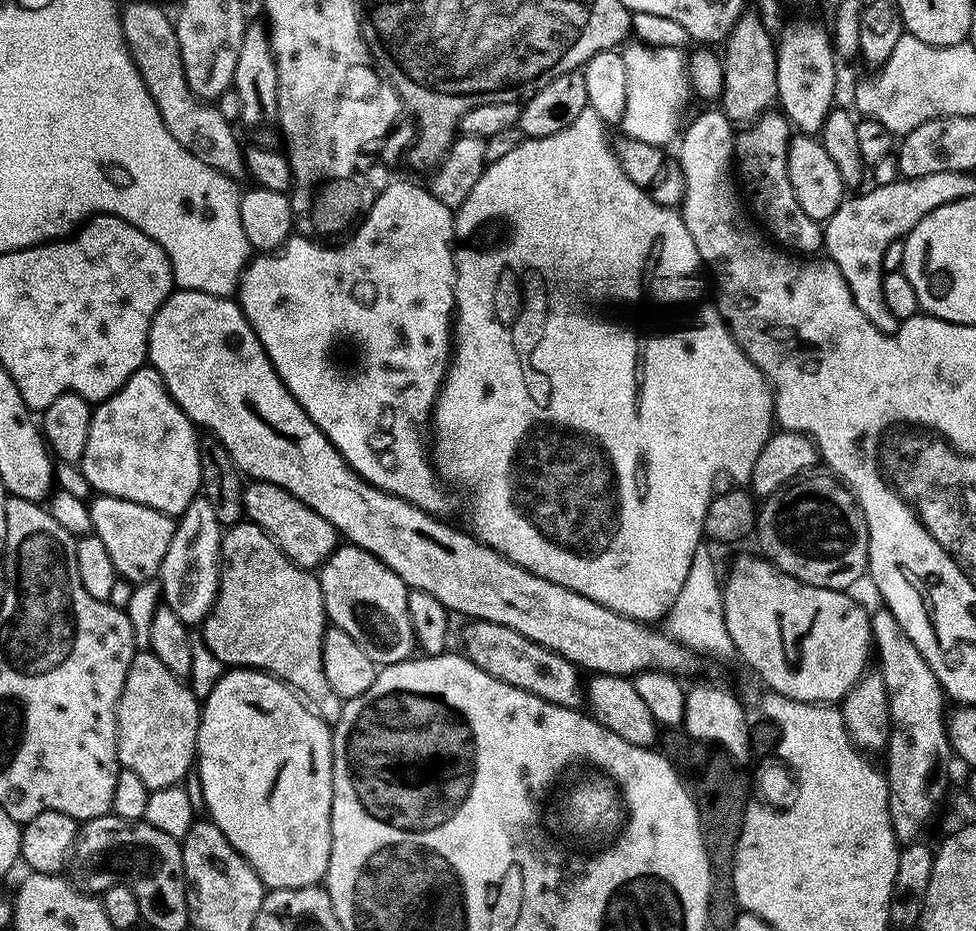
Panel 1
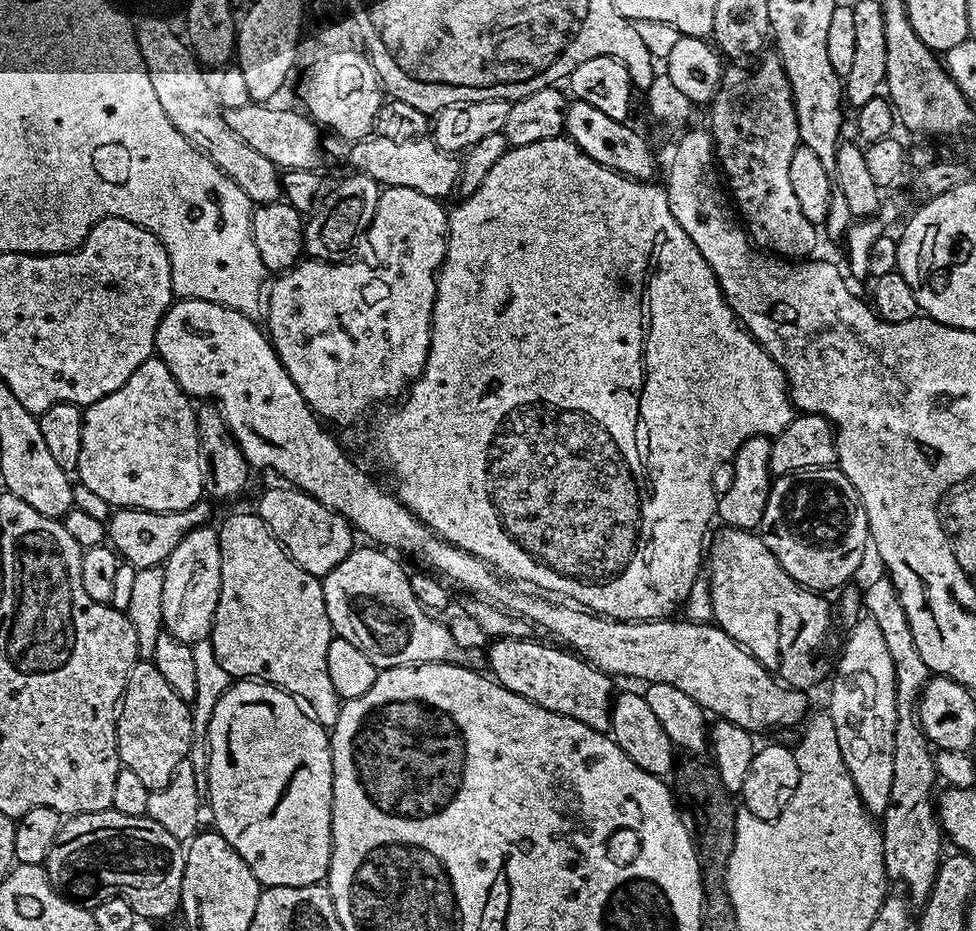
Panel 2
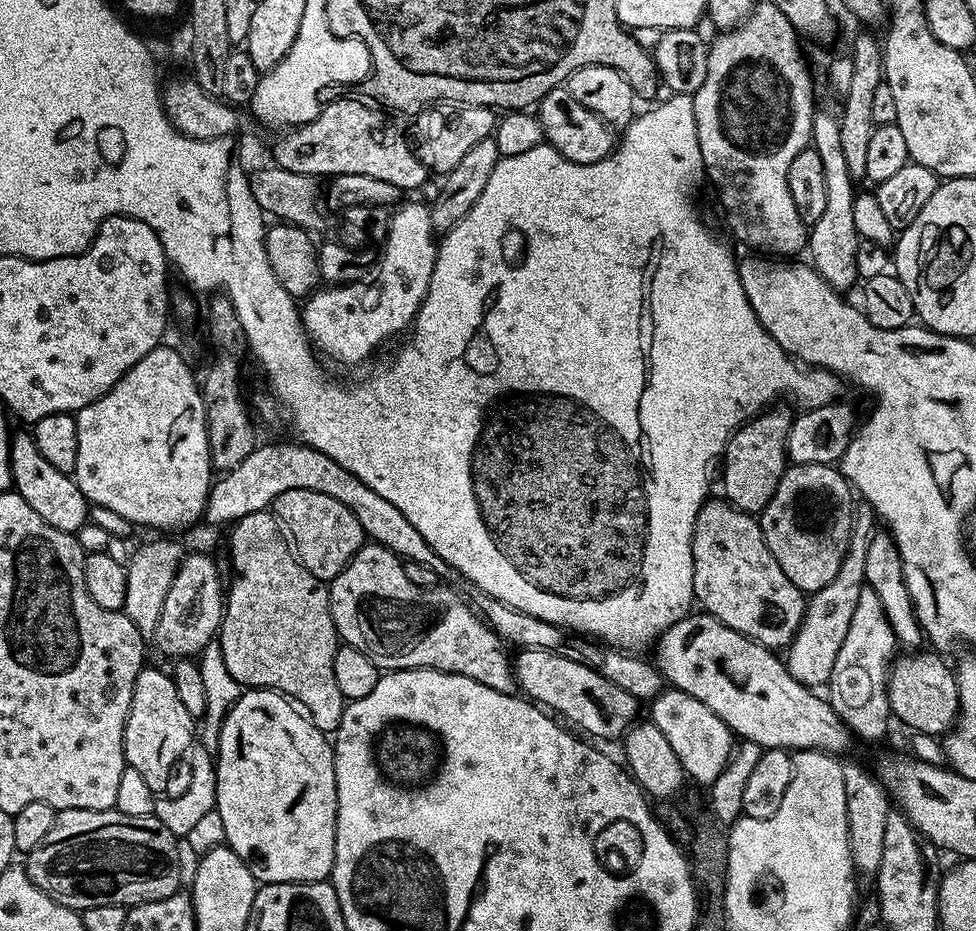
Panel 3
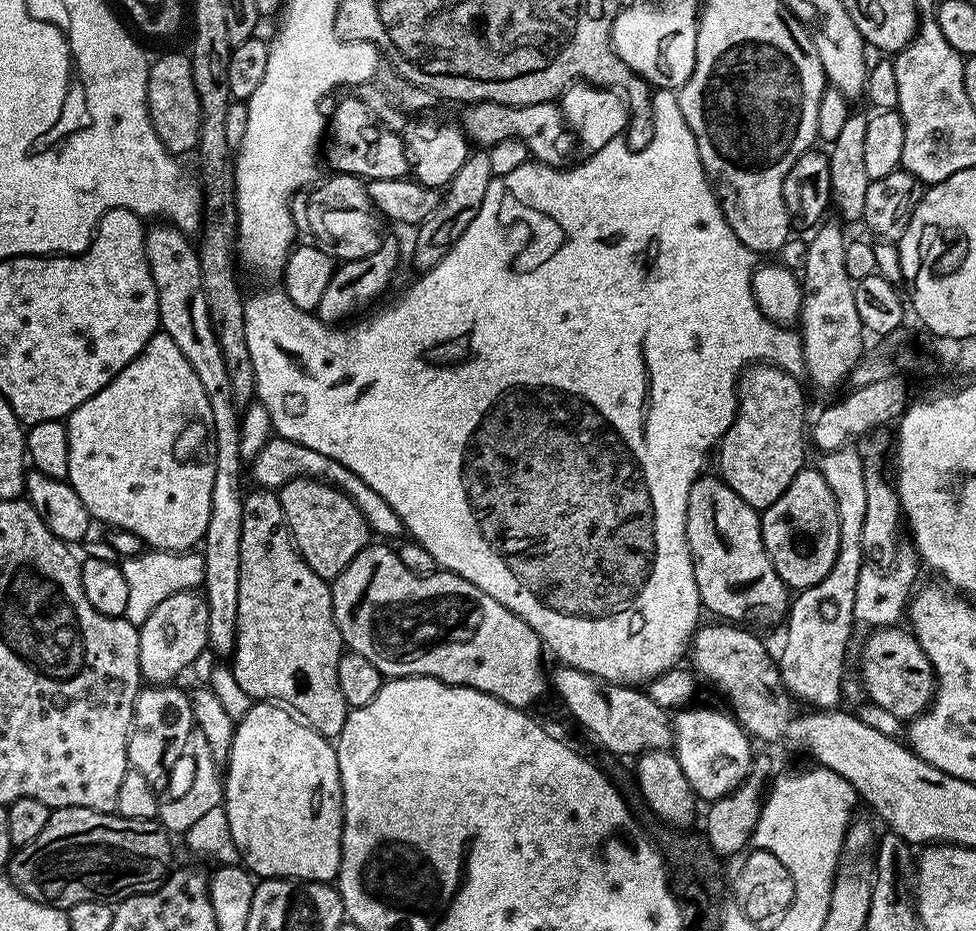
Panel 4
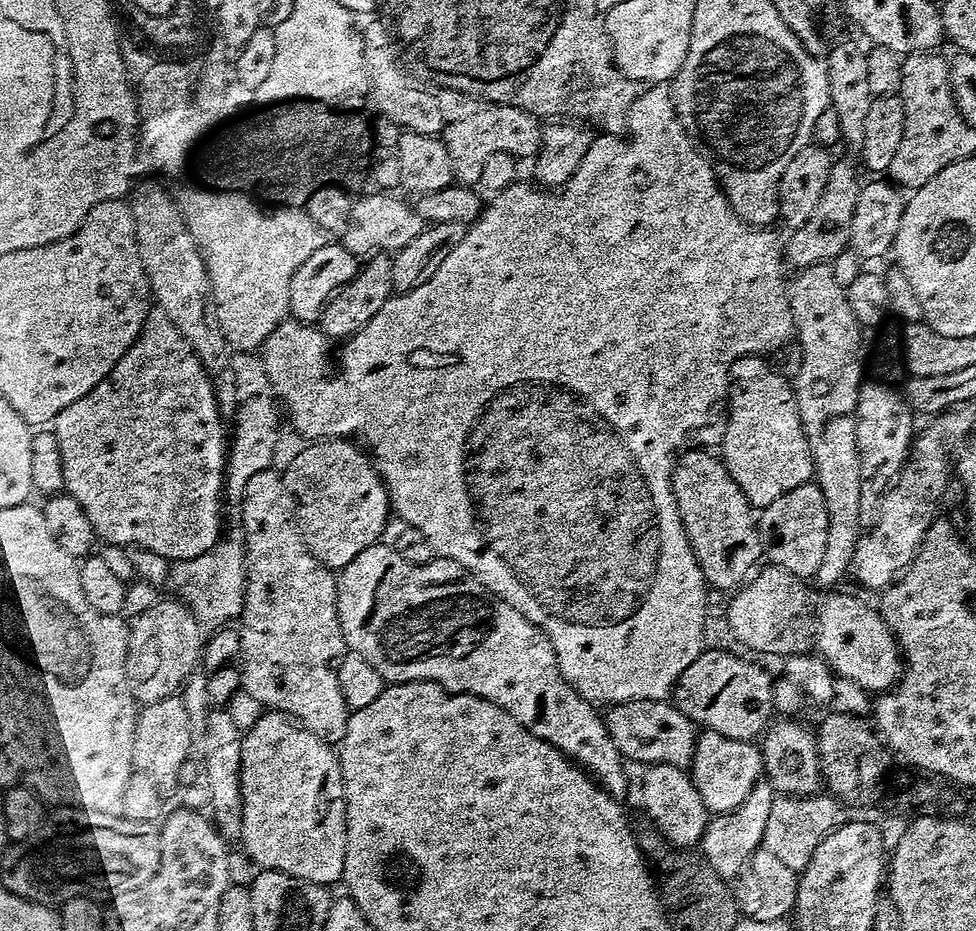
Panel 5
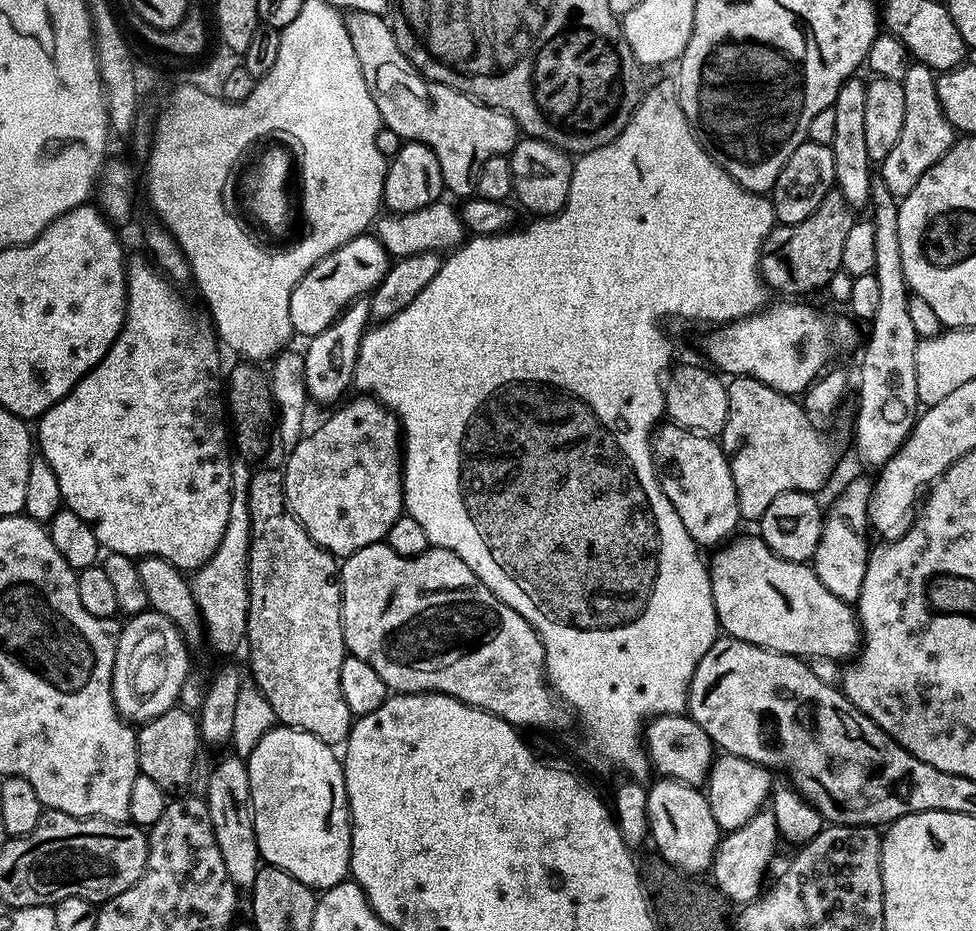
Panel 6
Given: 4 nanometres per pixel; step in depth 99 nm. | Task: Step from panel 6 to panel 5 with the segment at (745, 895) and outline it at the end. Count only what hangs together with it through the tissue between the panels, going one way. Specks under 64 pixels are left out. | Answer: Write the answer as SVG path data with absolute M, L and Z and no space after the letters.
M761 778L754 790L746 794L746 802L742 802L742 806L732 812L713 815L709 819L698 848L704 860L714 866L714 874L721 876L725 882L735 881L748 866L751 856L762 847L766 822L770 819L770 806L774 806L776 797L777 792L771 788L770 782Z

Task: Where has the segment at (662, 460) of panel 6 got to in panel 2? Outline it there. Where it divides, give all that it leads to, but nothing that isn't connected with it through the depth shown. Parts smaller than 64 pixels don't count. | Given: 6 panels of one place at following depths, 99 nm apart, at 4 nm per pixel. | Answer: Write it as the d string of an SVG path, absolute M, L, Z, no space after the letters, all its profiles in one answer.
M746 528L719 529L716 537L711 537L706 548L706 579L710 586L710 602L712 603L712 620L717 628L721 628L734 642L738 642L750 652L767 672L771 672L777 680L790 688L808 690L824 676L824 668L816 661L816 655L828 636L828 627L834 620L834 608L827 604L825 597L809 588L803 588L770 554L766 542L760 540L755 531Z

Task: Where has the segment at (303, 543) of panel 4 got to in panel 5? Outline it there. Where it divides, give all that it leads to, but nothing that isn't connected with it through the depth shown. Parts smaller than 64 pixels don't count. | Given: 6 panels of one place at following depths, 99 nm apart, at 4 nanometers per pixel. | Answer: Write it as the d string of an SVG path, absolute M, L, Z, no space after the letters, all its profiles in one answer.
M322 439L305 445L289 462L288 469L283 469L284 490L294 509L294 519L296 527L300 529L300 537L306 542L310 554L314 554L314 558L318 558L318 562L328 568L339 570L354 562L354 558L358 558L362 550L366 550L383 537L380 535L388 524L388 516L390 517L388 491L371 455L355 439Z

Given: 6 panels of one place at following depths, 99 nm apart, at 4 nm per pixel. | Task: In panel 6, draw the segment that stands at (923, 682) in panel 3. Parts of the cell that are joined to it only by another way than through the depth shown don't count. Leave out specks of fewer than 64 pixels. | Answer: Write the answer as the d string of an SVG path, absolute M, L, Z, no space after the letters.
M759 535L739 536L727 546L713 551L712 560L710 556L712 605L719 627L735 640L750 642L759 648L781 652L787 656L809 658L817 655L835 662L844 662L855 657L862 644L855 607L842 602L842 598L834 598L834 594L830 594L830 590L826 590L826 586L818 582L818 574L811 563L778 555L766 546Z

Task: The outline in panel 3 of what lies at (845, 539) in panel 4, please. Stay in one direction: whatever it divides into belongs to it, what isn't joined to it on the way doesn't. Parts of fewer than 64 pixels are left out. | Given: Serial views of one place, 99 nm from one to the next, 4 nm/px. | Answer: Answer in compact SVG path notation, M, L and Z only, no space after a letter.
M867 506L855 509L852 517L852 537L846 550L846 558L840 560L838 574L822 590L811 593L804 605L804 617L794 634L792 643L786 649L785 664L796 681L811 688L827 685L830 673L834 670L838 649L846 639L846 630L850 627L850 617L854 614L854 606L858 606L858 594L866 586L866 546L874 531L874 513Z

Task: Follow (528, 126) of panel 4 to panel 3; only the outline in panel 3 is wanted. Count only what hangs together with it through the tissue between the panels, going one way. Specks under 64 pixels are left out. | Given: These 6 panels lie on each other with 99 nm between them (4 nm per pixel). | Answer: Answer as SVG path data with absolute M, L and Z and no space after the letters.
M567 86L558 87L546 93L540 99L538 115L545 141L553 148L557 148L561 156L575 164L602 162L613 152L618 143L618 136L612 125L598 118L594 110L582 106L582 102L578 102L578 98L570 94Z

